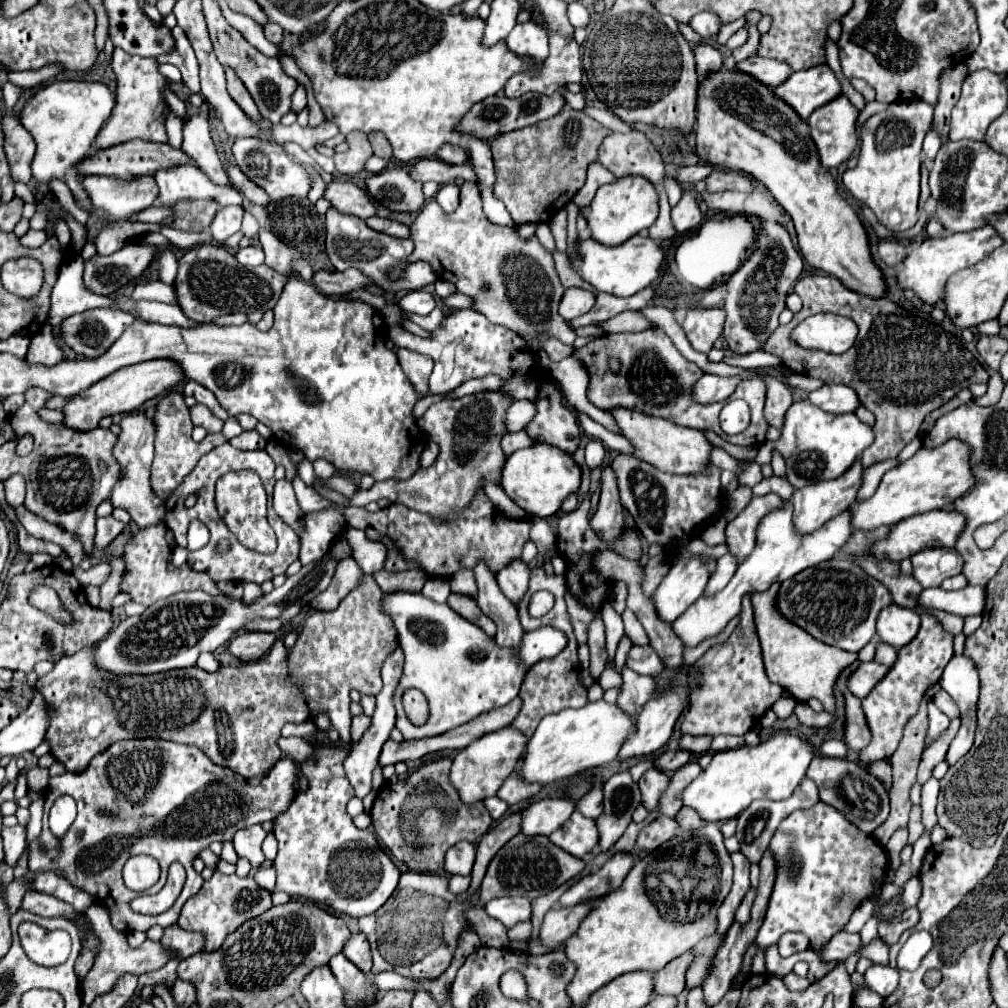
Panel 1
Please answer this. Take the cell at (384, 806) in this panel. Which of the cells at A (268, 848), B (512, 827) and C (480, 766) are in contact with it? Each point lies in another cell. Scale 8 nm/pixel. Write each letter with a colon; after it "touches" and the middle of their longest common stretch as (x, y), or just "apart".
A: apart
B: touches (485, 832)
C: touches (456, 791)

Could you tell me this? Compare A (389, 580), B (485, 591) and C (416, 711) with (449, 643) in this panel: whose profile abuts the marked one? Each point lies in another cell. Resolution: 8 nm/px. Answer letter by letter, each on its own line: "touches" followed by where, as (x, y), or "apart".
A: touches (403, 591)
B: touches (501, 646)
C: touches (427, 705)

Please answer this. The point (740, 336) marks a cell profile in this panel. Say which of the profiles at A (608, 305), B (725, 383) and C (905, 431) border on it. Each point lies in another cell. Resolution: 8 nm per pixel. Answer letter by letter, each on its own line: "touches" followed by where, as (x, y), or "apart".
A: apart
B: apart
C: touches (771, 335)

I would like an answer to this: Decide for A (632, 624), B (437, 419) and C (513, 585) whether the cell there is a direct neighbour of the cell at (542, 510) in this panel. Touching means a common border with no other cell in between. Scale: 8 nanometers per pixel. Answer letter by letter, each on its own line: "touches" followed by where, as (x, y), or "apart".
A: apart
B: touches (502, 469)
C: apart

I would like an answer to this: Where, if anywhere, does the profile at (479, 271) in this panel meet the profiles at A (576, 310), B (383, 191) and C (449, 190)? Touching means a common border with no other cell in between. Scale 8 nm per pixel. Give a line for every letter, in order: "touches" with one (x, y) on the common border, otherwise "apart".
A: touches (558, 309)
B: touches (420, 209)
C: touches (441, 207)

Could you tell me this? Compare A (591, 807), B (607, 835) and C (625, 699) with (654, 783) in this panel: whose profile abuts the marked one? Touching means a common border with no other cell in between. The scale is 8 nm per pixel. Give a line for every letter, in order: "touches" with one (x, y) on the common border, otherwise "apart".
A: apart
B: touches (639, 791)
C: apart

